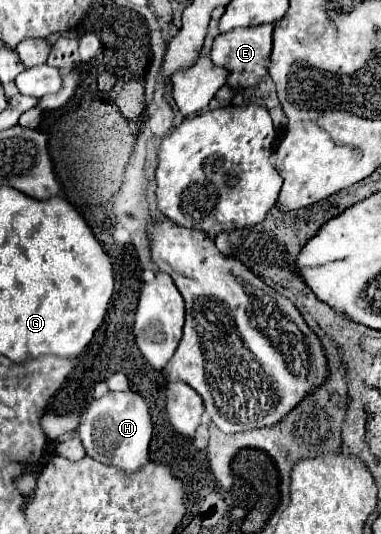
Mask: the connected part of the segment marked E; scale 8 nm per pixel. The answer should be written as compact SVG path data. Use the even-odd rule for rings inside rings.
M265 23L263 27L245 27L245 29L235 29L229 33L221 33L211 49L211 59L215 65L223 65L231 71L229 75L229 85L233 89L247 89L251 85L257 85L261 77L267 75L267 65L269 65L269 55L273 47L273 27L275 23Z

